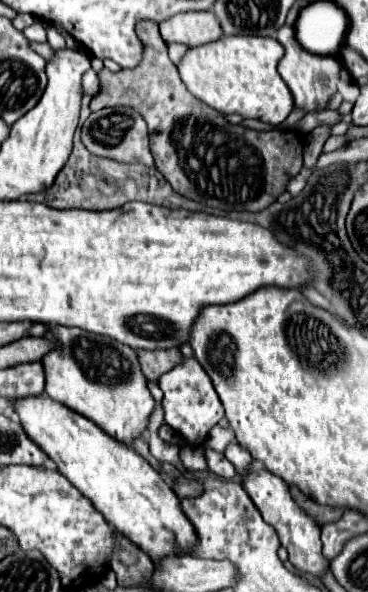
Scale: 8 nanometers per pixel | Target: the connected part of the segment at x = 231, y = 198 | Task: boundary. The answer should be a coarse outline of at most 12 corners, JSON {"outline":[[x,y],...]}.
{"outline":[[158,24],[90,110],[136,108],[178,194],[268,208],[306,136],[256,132],[186,90]]}

